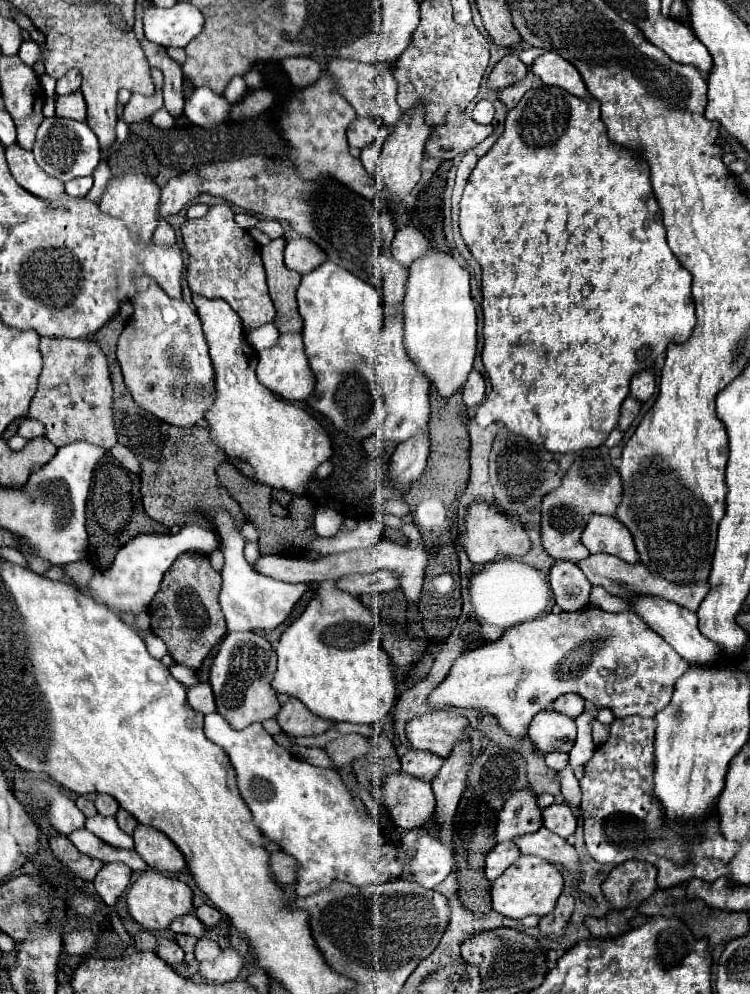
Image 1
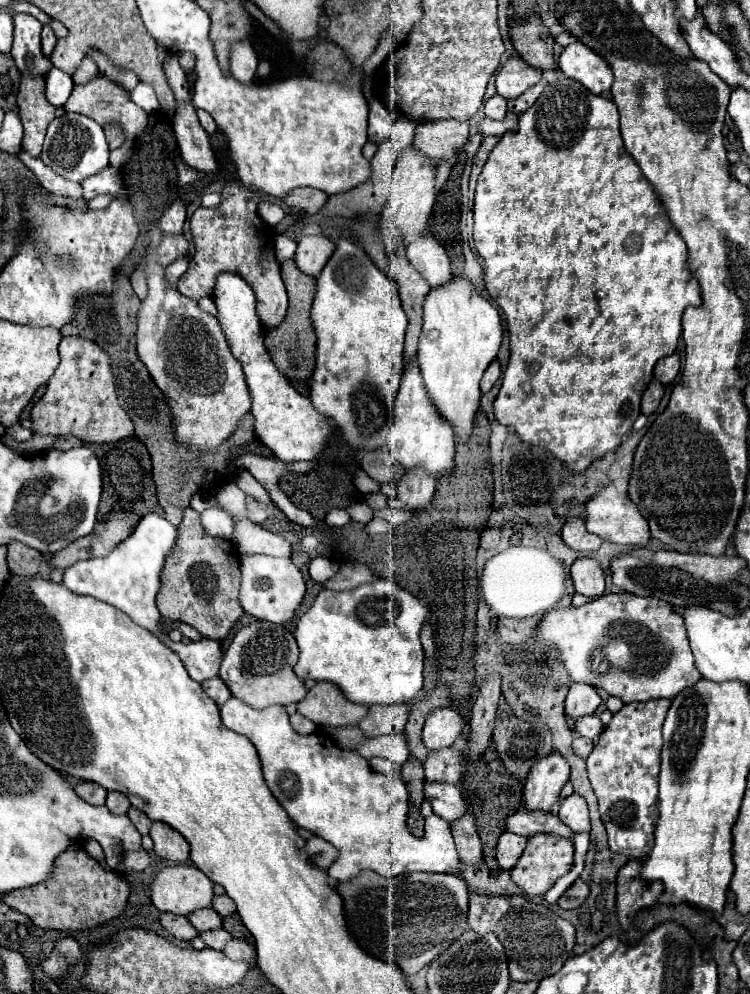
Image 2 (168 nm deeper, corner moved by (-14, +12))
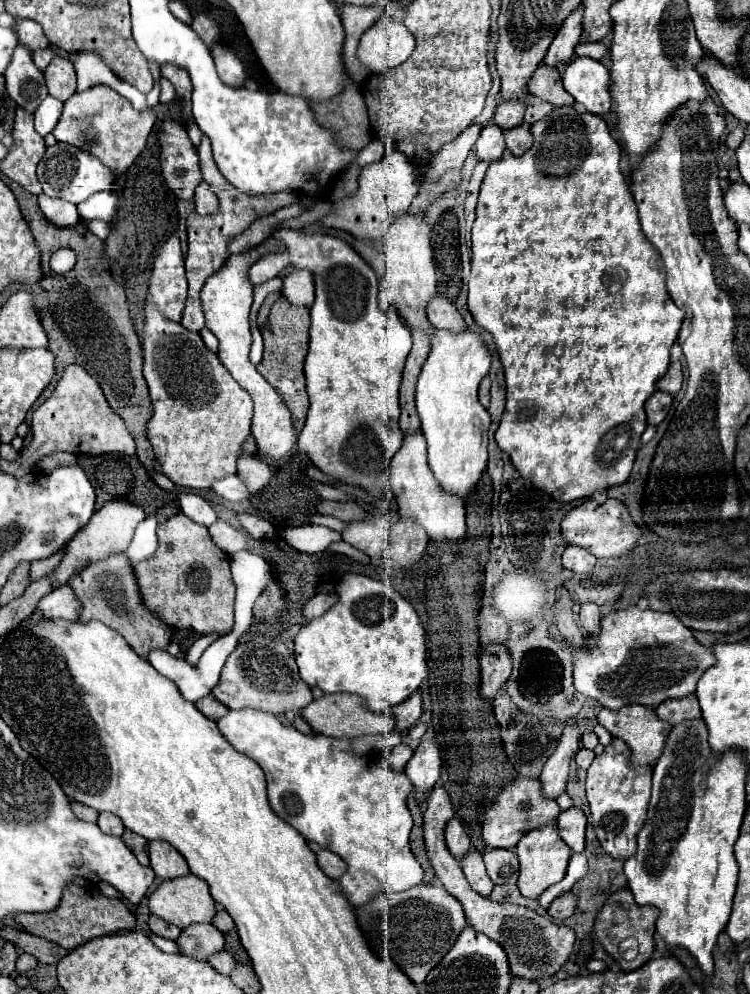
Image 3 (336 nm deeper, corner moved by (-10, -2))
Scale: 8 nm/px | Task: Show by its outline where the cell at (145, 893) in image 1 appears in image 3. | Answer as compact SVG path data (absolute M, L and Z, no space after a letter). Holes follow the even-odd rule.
M186 874L186 876L180 876L176 880L166 880L162 882L148 898L148 908L152 914L160 916L162 920L178 926L178 928L186 928L190 924L196 924L196 922L210 922L216 914L216 902L214 898L210 896L210 890L208 890L208 884L204 880L200 880L198 876L194 874Z

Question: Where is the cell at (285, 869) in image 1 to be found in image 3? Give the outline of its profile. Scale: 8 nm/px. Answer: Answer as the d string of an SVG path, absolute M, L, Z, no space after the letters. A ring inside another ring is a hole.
M322 850L322 852L318 852L318 864L320 864L320 868L324 870L324 874L326 876L330 876L332 880L338 880L344 872L346 872L346 862L338 856L338 854L334 854L334 852L330 852L330 850Z

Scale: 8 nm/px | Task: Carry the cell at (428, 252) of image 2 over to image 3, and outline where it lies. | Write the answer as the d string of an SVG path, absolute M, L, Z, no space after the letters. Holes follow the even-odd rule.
M436 296L430 302L428 320L438 330L448 330L448 332L454 332L454 334L460 334L460 332L466 330L466 322L460 316L460 312L456 310L456 306L450 300L440 298L440 296Z

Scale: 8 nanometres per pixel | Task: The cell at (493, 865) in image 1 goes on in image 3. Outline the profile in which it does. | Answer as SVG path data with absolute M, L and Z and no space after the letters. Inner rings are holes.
M484 850L484 864L494 884L514 886L518 882L518 856L514 850Z

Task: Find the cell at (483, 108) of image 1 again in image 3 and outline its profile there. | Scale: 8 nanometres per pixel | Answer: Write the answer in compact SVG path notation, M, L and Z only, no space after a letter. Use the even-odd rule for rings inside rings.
M496 124L484 126L484 130L476 142L476 158L486 160L486 162L496 162L496 160L500 160L504 150L506 150L506 144L504 144L502 130Z

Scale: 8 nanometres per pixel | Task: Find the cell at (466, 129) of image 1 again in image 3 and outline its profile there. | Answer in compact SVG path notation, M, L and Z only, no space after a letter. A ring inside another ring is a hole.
M524 122L522 126L516 126L514 130L506 130L506 146L508 150L512 150L516 156L522 156L534 142L532 134L530 134L530 124Z

